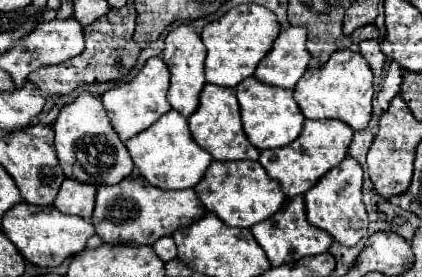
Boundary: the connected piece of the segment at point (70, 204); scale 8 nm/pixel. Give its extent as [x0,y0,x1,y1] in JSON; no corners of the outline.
[54,179,96,221]

